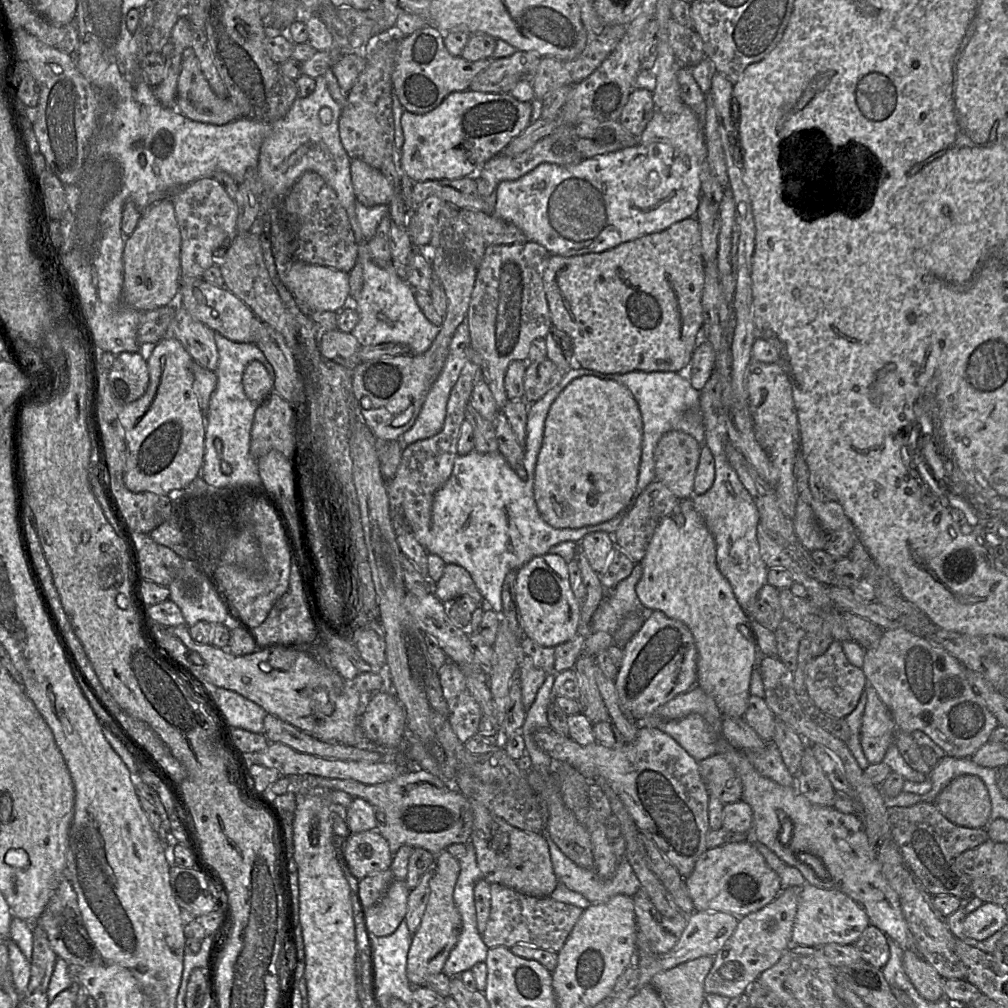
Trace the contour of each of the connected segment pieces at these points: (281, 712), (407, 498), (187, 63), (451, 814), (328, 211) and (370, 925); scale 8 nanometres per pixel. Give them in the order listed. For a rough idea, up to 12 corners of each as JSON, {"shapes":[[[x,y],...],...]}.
{"shapes":[[[167,626],[234,691],[309,735],[355,746],[360,693],[307,649],[235,656]],[[468,360],[443,428],[404,446],[386,482],[394,524],[425,547],[481,367]],[[191,47],[182,53],[175,108],[217,126],[240,118],[212,91]],[[423,769],[365,784],[282,776],[276,795],[324,787],[384,813],[392,854],[467,843],[469,799]],[[304,173],[272,214],[275,265],[349,274],[359,243],[335,191]],[[394,879],[366,910],[367,932],[392,934],[405,919],[410,890]]]}

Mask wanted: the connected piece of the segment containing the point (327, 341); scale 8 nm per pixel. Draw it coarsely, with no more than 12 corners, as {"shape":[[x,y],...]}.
{"shape":[[321,332],[320,355],[348,369],[360,346],[351,333]]}

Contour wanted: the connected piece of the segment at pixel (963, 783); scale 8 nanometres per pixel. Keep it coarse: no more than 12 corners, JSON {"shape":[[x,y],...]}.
{"shape":[[974,775],[953,779],[933,802],[950,822],[986,828],[991,802]]}

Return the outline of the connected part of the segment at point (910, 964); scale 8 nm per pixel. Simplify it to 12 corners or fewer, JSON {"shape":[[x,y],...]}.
{"shape":[[911,950],[902,964],[921,997],[942,999],[944,978]]}

